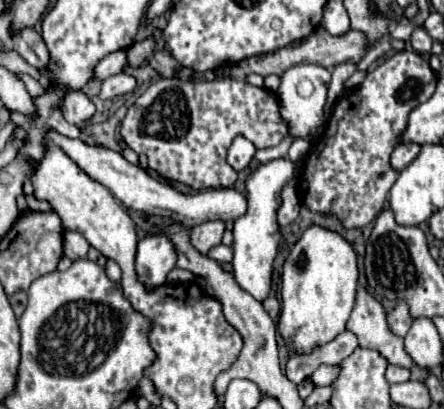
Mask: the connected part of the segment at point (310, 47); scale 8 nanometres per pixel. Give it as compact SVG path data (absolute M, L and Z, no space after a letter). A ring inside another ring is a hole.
M318 27L316 31L312 31L304 41L300 43L294 43L290 47L282 47L282 49L276 49L274 53L268 53L268 55L258 55L258 57L250 57L250 59L244 59L240 61L238 65L232 65L230 67L224 67L220 69L224 75L230 75L230 77L238 77L238 79L246 79L248 73L260 73L262 77L274 73L274 75L282 75L288 67L292 65L298 65L298 63L316 63L316 65L322 65L326 67L328 71L334 69L334 65L338 63L360 63L360 59L364 57L366 53L366 47L368 47L368 39L364 37L364 33L356 31L356 29L350 29L348 33L344 35L330 35L324 27Z

